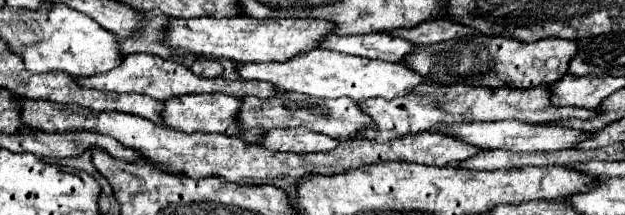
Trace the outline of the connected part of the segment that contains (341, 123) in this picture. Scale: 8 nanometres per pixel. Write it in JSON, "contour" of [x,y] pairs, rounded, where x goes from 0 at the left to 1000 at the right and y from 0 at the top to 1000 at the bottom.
{"contour":[[[456,428],[450,447],[414,465],[395,447],[386,493],[386,595],[472,595],[485,586],[530,642],[574,642],[587,595],[597,595],[594,540],[587,540],[568,465],[501,465],[494,447],[482,447],[475,428]]]}

